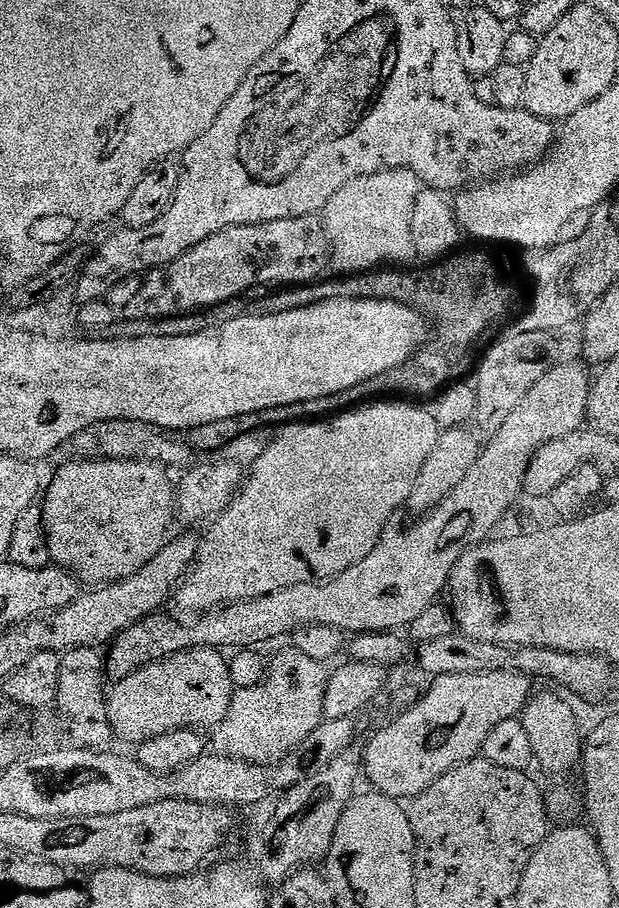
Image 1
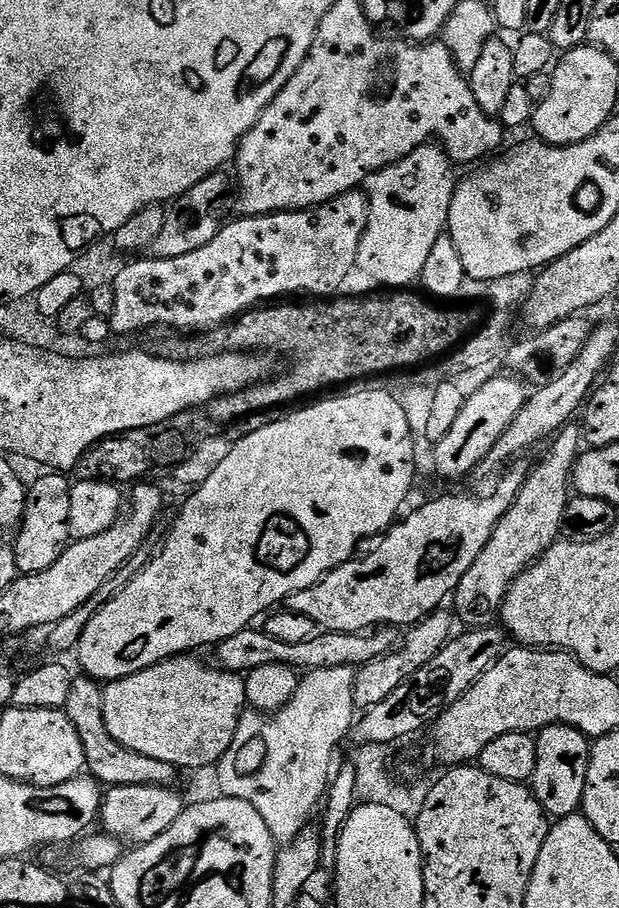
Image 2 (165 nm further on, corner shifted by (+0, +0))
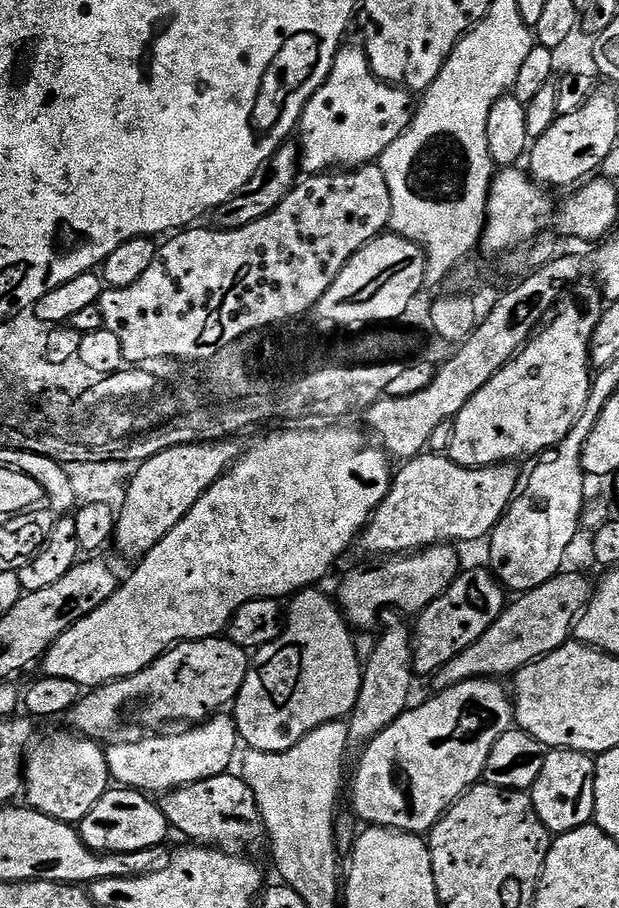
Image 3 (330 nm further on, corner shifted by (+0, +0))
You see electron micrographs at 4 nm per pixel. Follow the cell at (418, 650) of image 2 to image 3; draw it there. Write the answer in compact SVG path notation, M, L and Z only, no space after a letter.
M487 567L461 571L452 585L415 617L412 634L412 667L415 675L431 677L466 650L504 613L506 589Z

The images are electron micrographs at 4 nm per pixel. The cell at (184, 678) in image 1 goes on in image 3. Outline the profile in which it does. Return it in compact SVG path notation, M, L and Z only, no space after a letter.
M217 714L180 730L184 732L172 732L169 736L148 734L144 739L132 740L129 744L107 745L104 757L108 763L109 777L125 788L135 788L145 794L163 794L206 778L225 775L236 756L238 733L235 719L231 715L224 715L228 714Z

